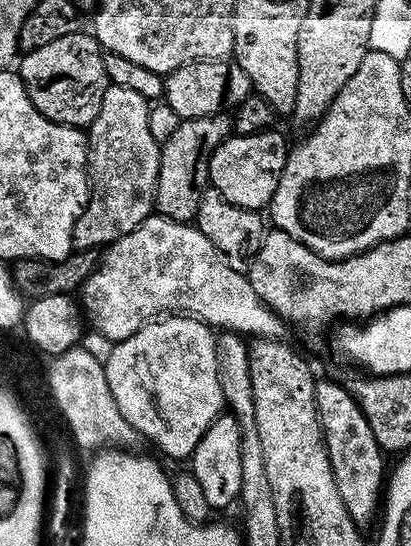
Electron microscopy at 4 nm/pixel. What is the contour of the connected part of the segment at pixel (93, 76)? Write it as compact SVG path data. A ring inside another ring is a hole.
M90 31L65 34L65 38L52 36L49 42L37 46L37 50L22 53L17 71L33 106L45 118L80 130L97 118L109 77L105 53Z

